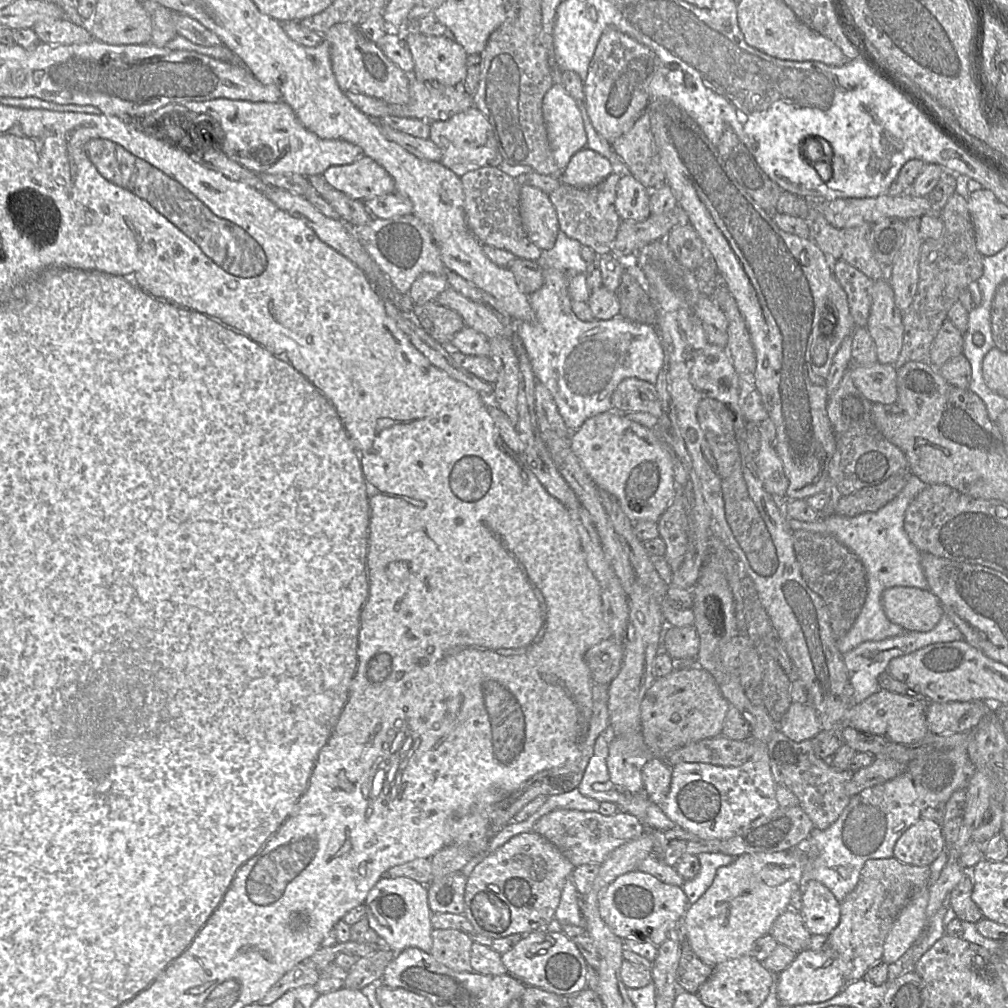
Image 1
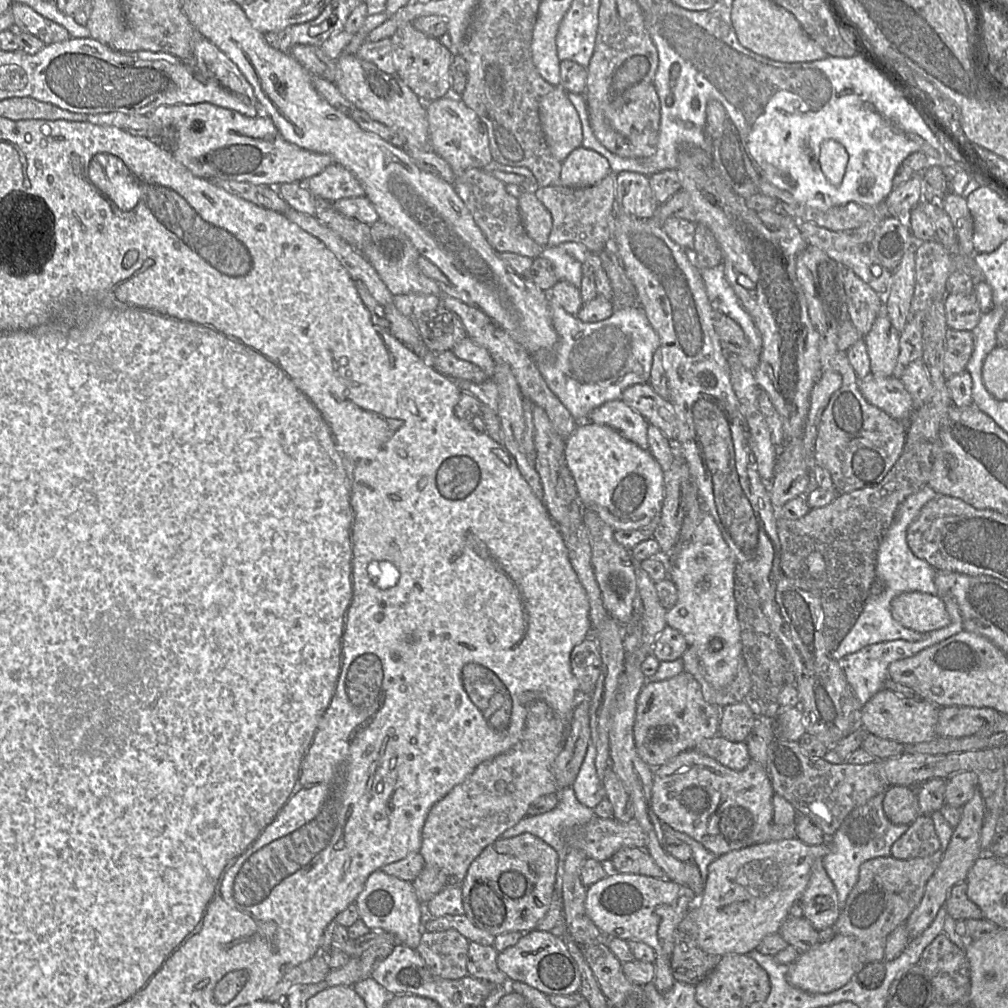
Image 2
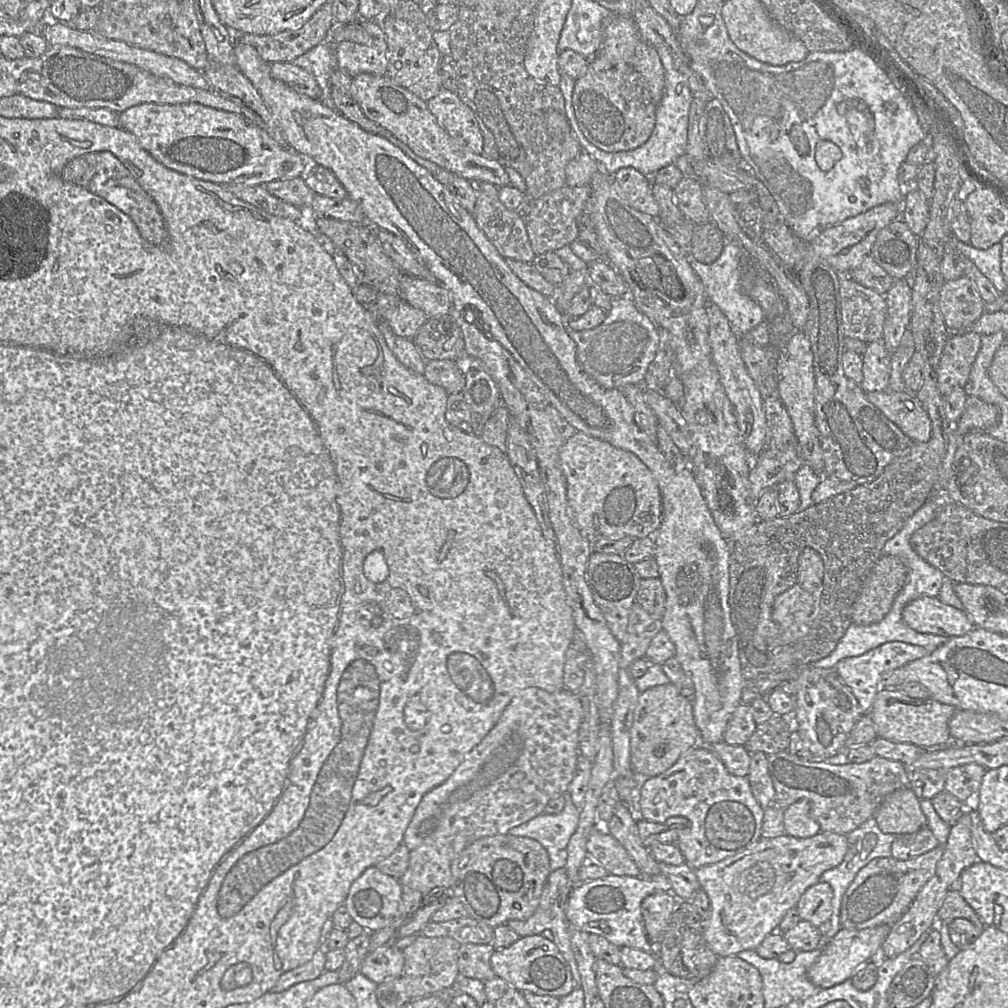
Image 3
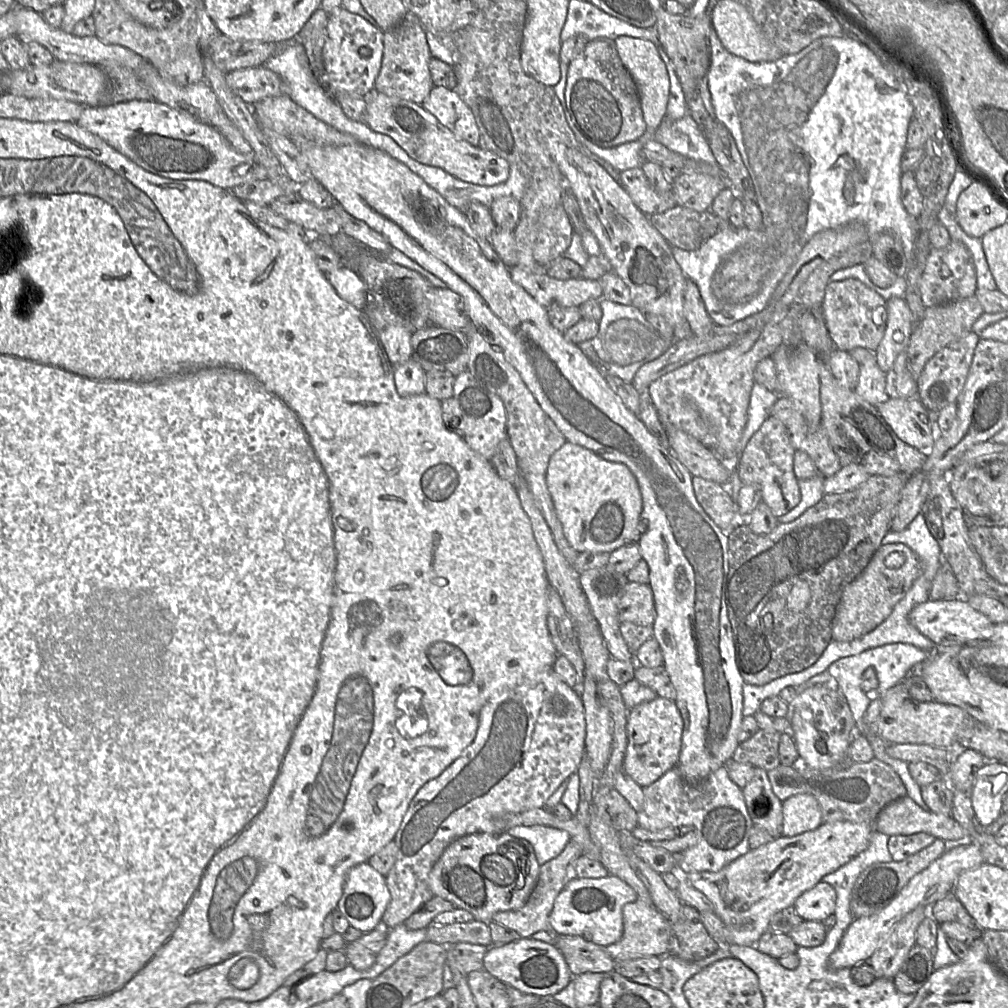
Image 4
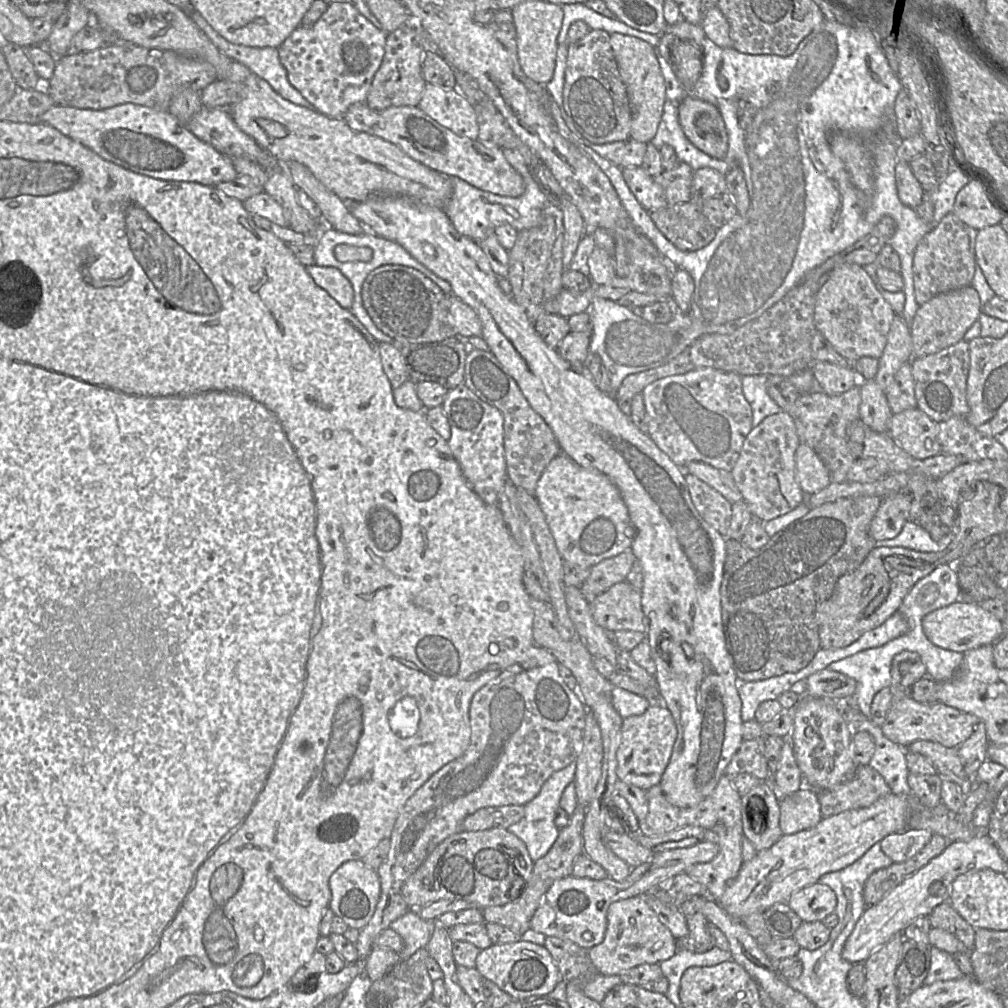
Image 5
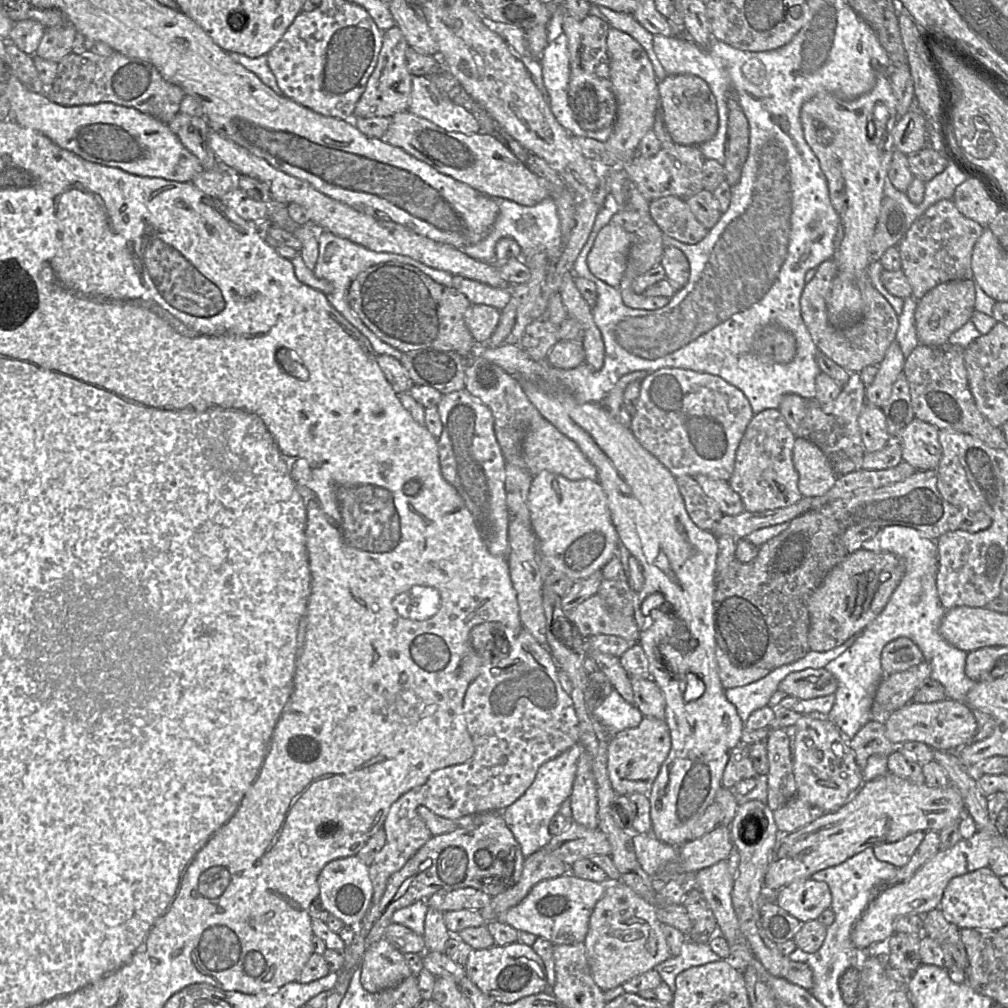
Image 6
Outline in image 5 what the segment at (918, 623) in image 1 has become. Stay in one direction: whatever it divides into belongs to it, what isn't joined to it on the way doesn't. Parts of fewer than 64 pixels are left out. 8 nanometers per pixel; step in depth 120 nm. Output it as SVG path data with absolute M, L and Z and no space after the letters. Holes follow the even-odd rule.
M969 599L958 601L937 609L922 619L922 628L927 638L936 646L964 653L987 644L994 644L1003 635L1003 622Z

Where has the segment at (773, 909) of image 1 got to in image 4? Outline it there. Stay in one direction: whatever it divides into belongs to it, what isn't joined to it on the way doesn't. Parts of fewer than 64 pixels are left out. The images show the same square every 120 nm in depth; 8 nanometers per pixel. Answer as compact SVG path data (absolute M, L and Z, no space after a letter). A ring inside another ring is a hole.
M849 821L823 822L814 830L796 836L779 836L735 859L718 872L681 873L698 891L713 904L713 911L723 922L730 944L755 946L769 930L771 917L778 911L793 906L796 899L814 887L821 879L849 862L866 849L874 824Z

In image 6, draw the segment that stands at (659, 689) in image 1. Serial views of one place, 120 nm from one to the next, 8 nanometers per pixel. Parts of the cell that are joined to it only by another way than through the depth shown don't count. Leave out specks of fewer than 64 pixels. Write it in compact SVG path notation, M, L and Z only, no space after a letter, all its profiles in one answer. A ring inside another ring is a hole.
M644 717L637 727L622 730L612 736L607 749L607 773L615 793L648 794L670 748L670 730L666 720L663 719Z

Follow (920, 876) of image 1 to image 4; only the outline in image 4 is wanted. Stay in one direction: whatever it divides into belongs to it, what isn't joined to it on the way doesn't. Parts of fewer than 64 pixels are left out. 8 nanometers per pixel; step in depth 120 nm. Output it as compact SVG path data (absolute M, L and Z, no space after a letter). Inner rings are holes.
M935 838L932 844L906 857L901 861L874 863L867 867L857 878L850 899L850 910L854 918L872 915L889 904L917 873L941 856L948 848L942 839Z

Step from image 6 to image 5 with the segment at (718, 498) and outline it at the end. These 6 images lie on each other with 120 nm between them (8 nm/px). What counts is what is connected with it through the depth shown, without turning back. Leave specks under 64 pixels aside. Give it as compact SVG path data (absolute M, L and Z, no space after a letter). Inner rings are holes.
M692 461L686 465L685 472L708 484L732 505L742 501L742 496L729 471L714 468L703 462Z

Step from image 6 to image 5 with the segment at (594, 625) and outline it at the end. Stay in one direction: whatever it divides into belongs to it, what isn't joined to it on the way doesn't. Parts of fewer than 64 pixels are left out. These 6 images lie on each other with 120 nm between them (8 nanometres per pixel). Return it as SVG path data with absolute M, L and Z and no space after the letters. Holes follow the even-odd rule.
M628 582L616 583L588 601L594 621L607 632L646 631L641 590Z

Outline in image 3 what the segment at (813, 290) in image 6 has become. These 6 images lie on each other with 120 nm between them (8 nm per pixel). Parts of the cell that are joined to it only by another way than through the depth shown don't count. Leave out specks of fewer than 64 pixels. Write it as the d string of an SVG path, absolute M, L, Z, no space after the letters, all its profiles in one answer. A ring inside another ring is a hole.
M839 273L839 279L845 337L859 339L867 344L881 339L887 313L885 294L864 287L848 273Z

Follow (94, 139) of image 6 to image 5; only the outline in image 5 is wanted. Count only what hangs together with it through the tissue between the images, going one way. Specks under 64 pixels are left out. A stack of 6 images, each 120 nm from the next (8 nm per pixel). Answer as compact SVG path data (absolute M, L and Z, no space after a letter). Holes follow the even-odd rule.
M134 103L119 104L103 110L55 104L43 114L41 123L83 144L104 160L142 175L208 186L216 186L238 177L230 157L197 138L187 125L181 124L168 110Z

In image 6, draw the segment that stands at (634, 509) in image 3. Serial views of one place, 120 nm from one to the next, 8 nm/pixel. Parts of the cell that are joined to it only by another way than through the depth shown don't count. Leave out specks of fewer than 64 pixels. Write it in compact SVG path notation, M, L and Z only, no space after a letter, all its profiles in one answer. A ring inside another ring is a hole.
M542 471L532 479L528 493L530 527L537 539L537 552L552 571L568 576L574 582L585 579L602 568L617 554L619 540L607 507L606 495L598 481L571 481L565 477Z

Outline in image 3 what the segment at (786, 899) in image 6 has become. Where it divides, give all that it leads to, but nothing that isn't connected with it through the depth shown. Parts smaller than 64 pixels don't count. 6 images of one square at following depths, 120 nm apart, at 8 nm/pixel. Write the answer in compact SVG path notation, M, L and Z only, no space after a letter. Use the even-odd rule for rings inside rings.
M818 881L800 897L796 909L801 920L819 927L832 916L834 892L829 883Z

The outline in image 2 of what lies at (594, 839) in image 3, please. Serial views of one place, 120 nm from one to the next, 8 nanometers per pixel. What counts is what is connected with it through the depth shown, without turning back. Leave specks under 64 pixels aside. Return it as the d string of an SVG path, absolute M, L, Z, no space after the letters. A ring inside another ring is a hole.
M621 848L610 859L609 868L610 872L667 879L664 871L657 865L645 849Z

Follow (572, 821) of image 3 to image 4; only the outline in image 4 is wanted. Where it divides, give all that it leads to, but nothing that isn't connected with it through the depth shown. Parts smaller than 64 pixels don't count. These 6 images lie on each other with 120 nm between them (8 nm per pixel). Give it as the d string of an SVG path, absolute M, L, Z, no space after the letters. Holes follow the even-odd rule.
M540 824L518 825L510 828L507 832L530 842L540 865L557 857L571 840L567 831Z

